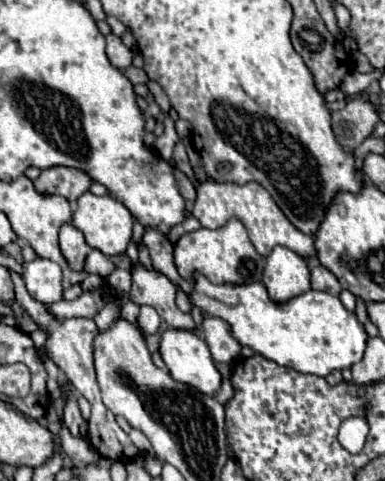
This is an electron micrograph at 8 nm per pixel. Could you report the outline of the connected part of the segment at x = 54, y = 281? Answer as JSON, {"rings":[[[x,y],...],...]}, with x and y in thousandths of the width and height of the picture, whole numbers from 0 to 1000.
{"rings":[[[88,538],[62,547],[57,580],[73,609],[104,630],[140,630],[161,622],[161,559],[125,538]]]}

